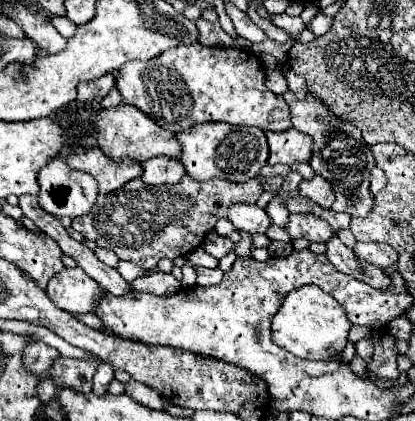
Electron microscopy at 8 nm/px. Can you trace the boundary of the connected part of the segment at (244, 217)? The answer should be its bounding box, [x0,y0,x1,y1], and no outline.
[228,203,270,233]

